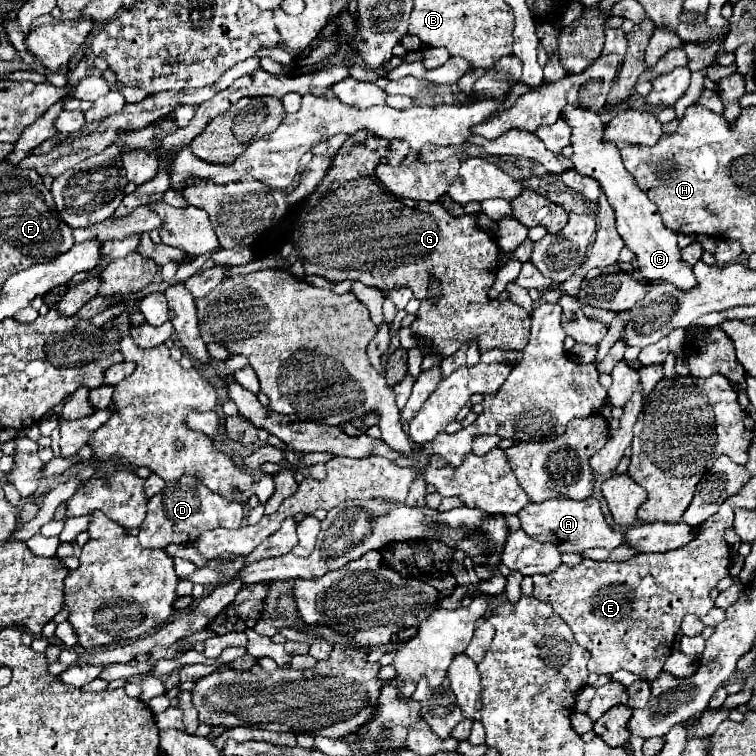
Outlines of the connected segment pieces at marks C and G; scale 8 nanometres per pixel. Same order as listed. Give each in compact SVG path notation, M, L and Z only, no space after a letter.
M568 105L566 109L562 109L562 119L570 125L572 129L572 147L574 147L574 155L570 157L574 163L574 169L582 175L594 177L596 181L600 181L602 191L606 193L610 205L616 211L616 229L620 233L620 237L624 239L626 247L636 255L638 259L638 273L644 281L662 281L662 283L670 283L674 287L678 287L680 291L690 291L698 285L692 267L688 263L682 261L682 251L676 243L676 233L666 229L662 225L660 213L656 209L654 203L648 201L646 193L642 193L636 183L634 177L630 177L630 173L624 169L622 159L620 159L620 151L614 143L604 143L602 141L602 133L604 133L604 123L600 119L598 113L584 109L580 105Z
M360 129L358 133L350 135L334 157L334 165L320 181L318 189L306 199L302 209L302 219L298 227L298 237L294 239L296 257L302 261L306 275L320 275L328 281L360 281L364 285L376 287L380 291L408 287L421 301L417 319L410 325L410 329L424 341L434 353L442 357L454 355L464 343L470 345L478 339L480 351L488 349L502 349L502 351L522 351L530 337L530 315L512 301L500 303L498 299L490 301L488 291L496 279L498 271L498 245L488 231L476 227L476 215L452 217L440 203L426 203L426 201L402 201L400 197L390 197L382 185L372 175L370 163L366 171L370 175L350 179L350 155L380 155L380 147L370 143L382 141L382 137L374 135L372 131Z

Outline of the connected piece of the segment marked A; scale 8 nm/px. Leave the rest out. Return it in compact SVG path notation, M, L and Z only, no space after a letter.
M588 497L584 501L572 501L572 499L550 499L544 503L528 503L518 513L522 521L522 529L538 539L538 541L552 541L558 545L562 553L582 553L590 547L604 547L604 549L616 549L624 543L624 531L612 529L600 509L598 499Z

